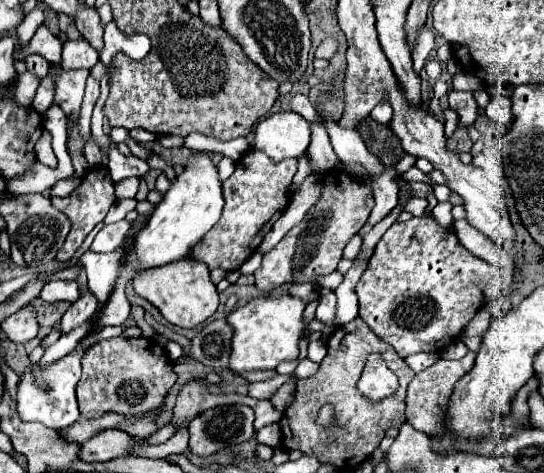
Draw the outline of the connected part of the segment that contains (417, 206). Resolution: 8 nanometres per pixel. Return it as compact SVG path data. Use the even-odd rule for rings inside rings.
M410 197L408 201L406 201L406 205L404 205L404 211L410 211L414 217L418 217L418 215L422 215L424 217L424 209L426 209L426 199L418 199L418 197Z

